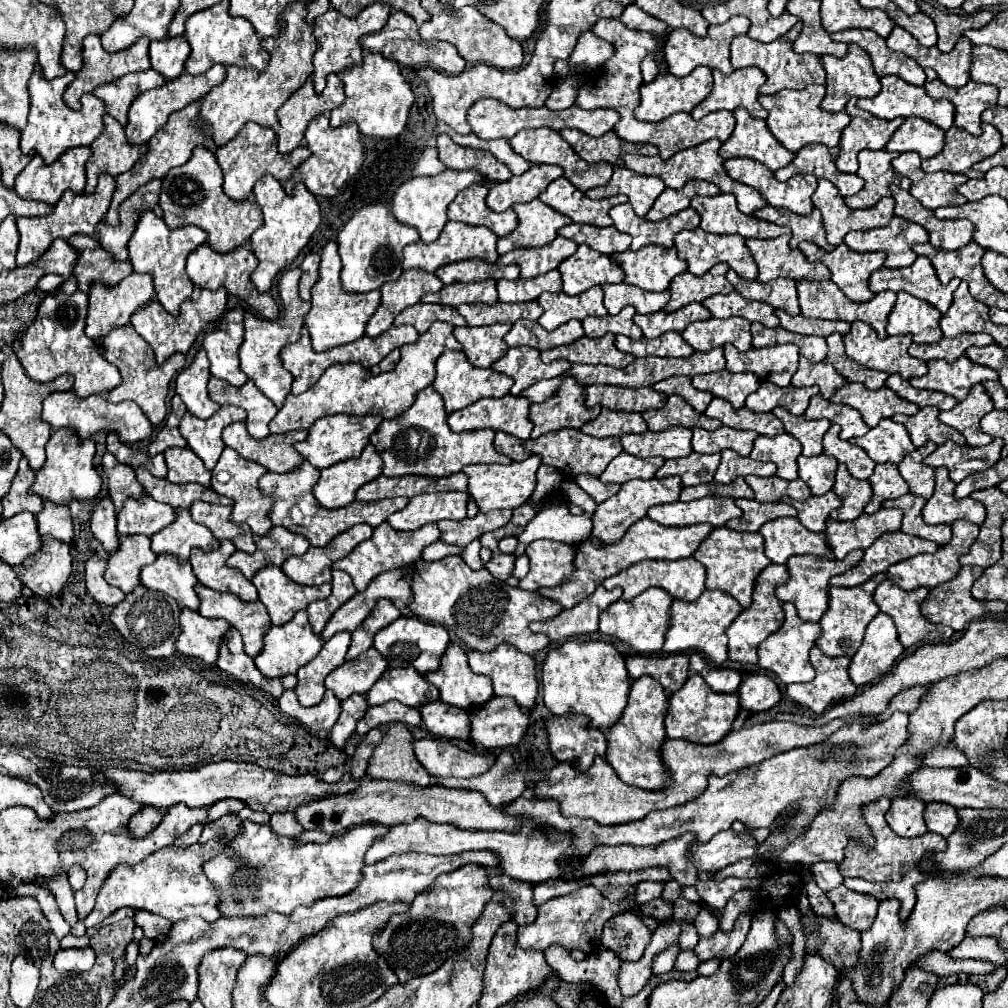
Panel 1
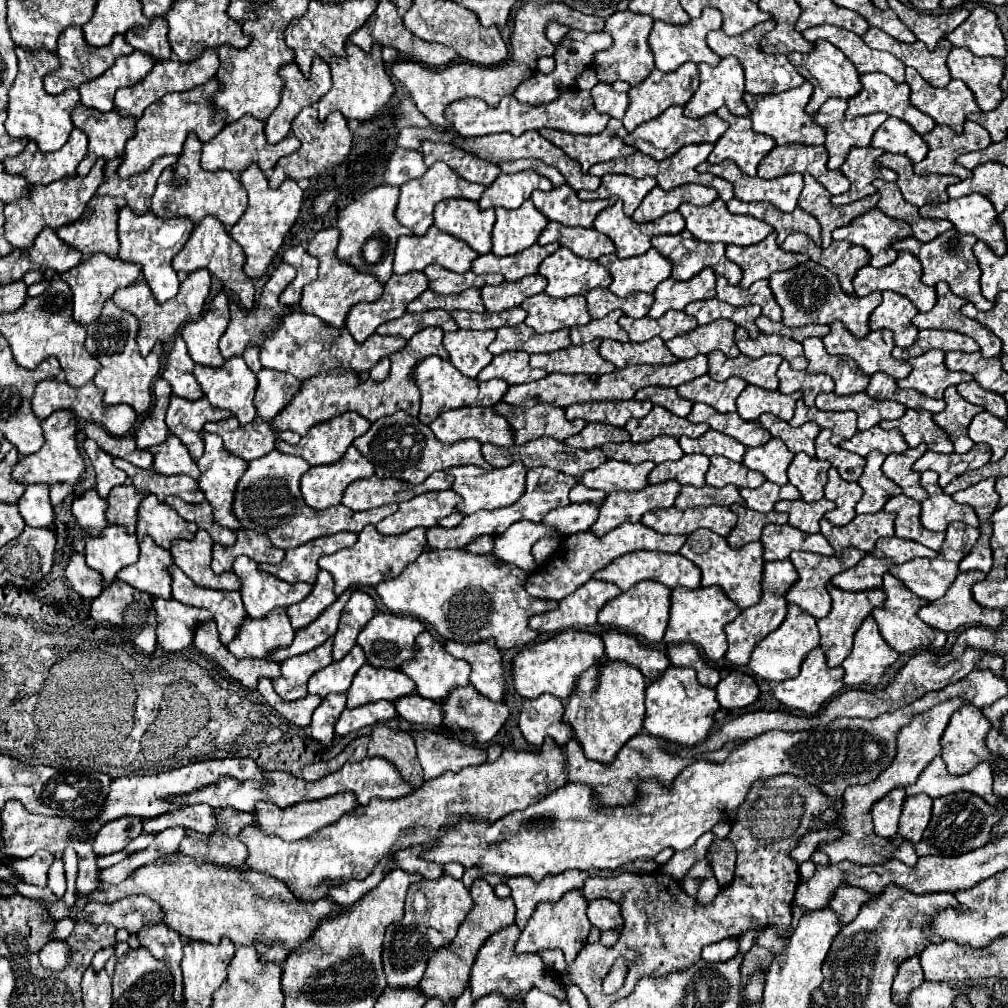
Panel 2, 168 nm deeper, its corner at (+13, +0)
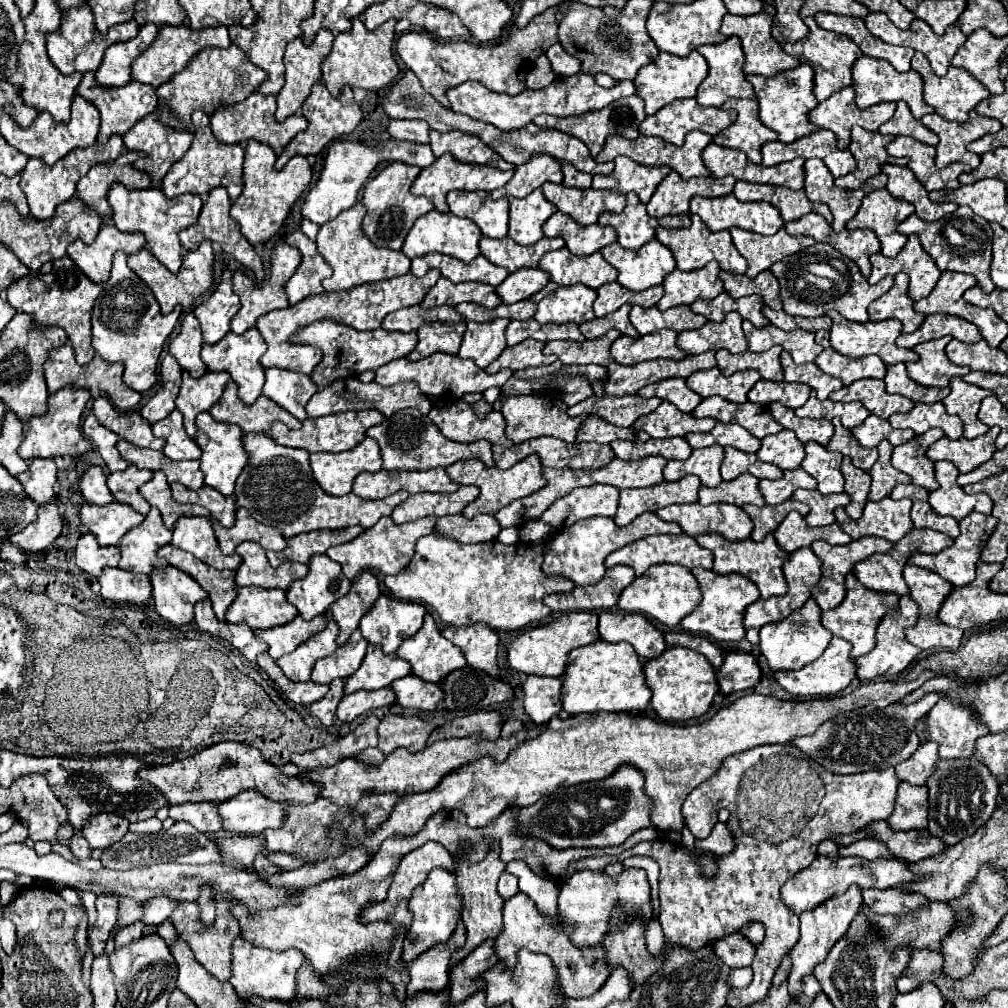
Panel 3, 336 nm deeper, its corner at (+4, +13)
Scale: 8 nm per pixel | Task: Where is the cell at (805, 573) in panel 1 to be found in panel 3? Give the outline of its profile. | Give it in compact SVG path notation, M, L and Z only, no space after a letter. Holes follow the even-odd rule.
M864 536L860 540L854 540L846 546L830 546L828 542L812 542L812 552L822 560L822 578L816 586L812 586L812 598L818 602L818 606L822 610L832 610L836 608L844 596L846 596L846 588L844 588L844 576L852 570L852 566L876 552L888 552L894 544L888 542L888 540L882 540L882 538L876 538L876 536Z

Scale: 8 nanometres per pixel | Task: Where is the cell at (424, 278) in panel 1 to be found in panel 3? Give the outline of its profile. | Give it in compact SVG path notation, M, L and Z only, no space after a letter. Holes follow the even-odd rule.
M432 268L422 278L418 278L418 276L414 278L412 274L404 274L404 276L392 278L392 280L362 284L362 286L356 286L352 290L324 292L320 296L308 296L308 300L302 300L300 304L294 304L294 306L282 308L282 310L272 310L272 312L260 316L260 320L256 324L258 332L262 334L264 342L268 344L268 350L262 354L260 364L264 368L278 366L278 368L288 368L288 370L296 370L296 372L302 372L302 374L310 374L312 368L320 362L322 354L314 346L290 346L288 336L296 328L328 316L328 318L338 320L338 322L342 322L346 326L352 326L356 330L376 330L376 328L380 328L380 322L386 314L390 314L394 310L400 310L400 308L420 304L424 294L436 284L438 278L440 278L440 270Z

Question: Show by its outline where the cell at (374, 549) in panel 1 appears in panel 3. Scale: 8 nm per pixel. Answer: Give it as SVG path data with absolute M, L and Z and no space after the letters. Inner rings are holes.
M386 516L386 518L380 518L372 528L364 530L354 540L328 548L326 554L342 566L342 572L344 572L344 576L348 576L348 580L354 580L356 576L360 576L366 570L378 570L382 574L398 574L410 562L416 540L426 534L432 534L436 530L436 520L438 520L436 516L424 516L416 522L398 526L392 522L390 516Z

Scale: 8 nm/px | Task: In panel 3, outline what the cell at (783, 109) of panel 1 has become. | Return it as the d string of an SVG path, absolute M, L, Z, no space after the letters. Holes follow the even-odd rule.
M800 64L794 70L782 72L774 78L764 78L764 76L746 76L750 80L750 84L754 86L758 104L760 104L760 122L768 128L772 128L774 132L778 132L778 140L780 142L794 142L798 138L804 138L812 132L816 132L818 128L808 120L808 112L818 104L816 96L812 96L812 66L808 64Z

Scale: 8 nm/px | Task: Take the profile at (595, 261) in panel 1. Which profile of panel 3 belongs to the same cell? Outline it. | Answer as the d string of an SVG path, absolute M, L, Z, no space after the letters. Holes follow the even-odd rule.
M568 248L552 250L542 256L540 268L550 274L552 282L562 286L584 284L588 288L598 288L616 280L616 268L602 258L602 252L576 256Z

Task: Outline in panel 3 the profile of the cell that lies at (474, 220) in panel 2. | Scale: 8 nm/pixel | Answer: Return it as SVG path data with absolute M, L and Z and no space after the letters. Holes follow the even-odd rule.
M452 190L448 206L452 214L476 222L488 238L504 238L508 232L508 198L492 200L488 192Z

